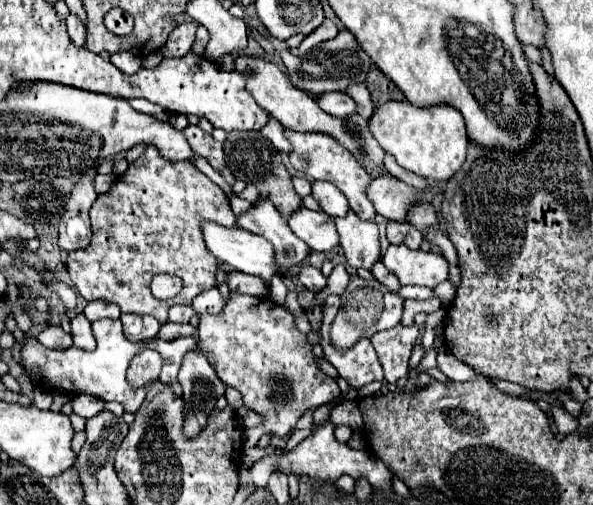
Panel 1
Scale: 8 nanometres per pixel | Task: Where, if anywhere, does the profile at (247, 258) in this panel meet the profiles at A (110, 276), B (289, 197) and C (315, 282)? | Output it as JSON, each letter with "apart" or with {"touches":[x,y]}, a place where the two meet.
{"A":{"touches":[203,237]},"B":"apart","C":"apart"}

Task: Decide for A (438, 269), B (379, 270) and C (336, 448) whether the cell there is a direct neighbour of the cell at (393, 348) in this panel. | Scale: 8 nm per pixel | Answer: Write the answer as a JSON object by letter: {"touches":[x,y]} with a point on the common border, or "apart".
{"A":"apart","B":"apart","C":"apart"}

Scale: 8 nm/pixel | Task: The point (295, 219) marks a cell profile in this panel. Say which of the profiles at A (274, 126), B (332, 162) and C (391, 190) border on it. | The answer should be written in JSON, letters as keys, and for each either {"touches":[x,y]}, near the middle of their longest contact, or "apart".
{"A":"apart","B":"apart","C":"apart"}

